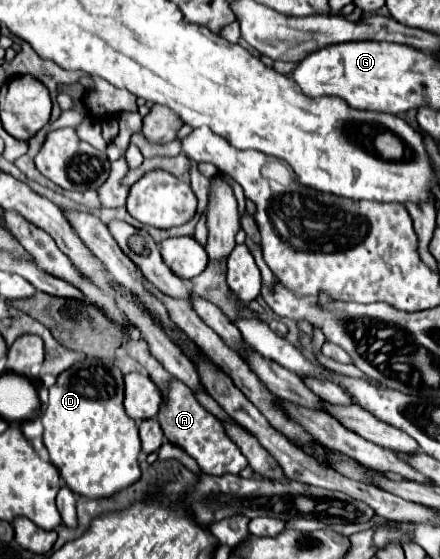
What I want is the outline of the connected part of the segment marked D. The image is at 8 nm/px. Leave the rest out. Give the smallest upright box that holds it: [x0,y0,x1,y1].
[40,360,140,498]

